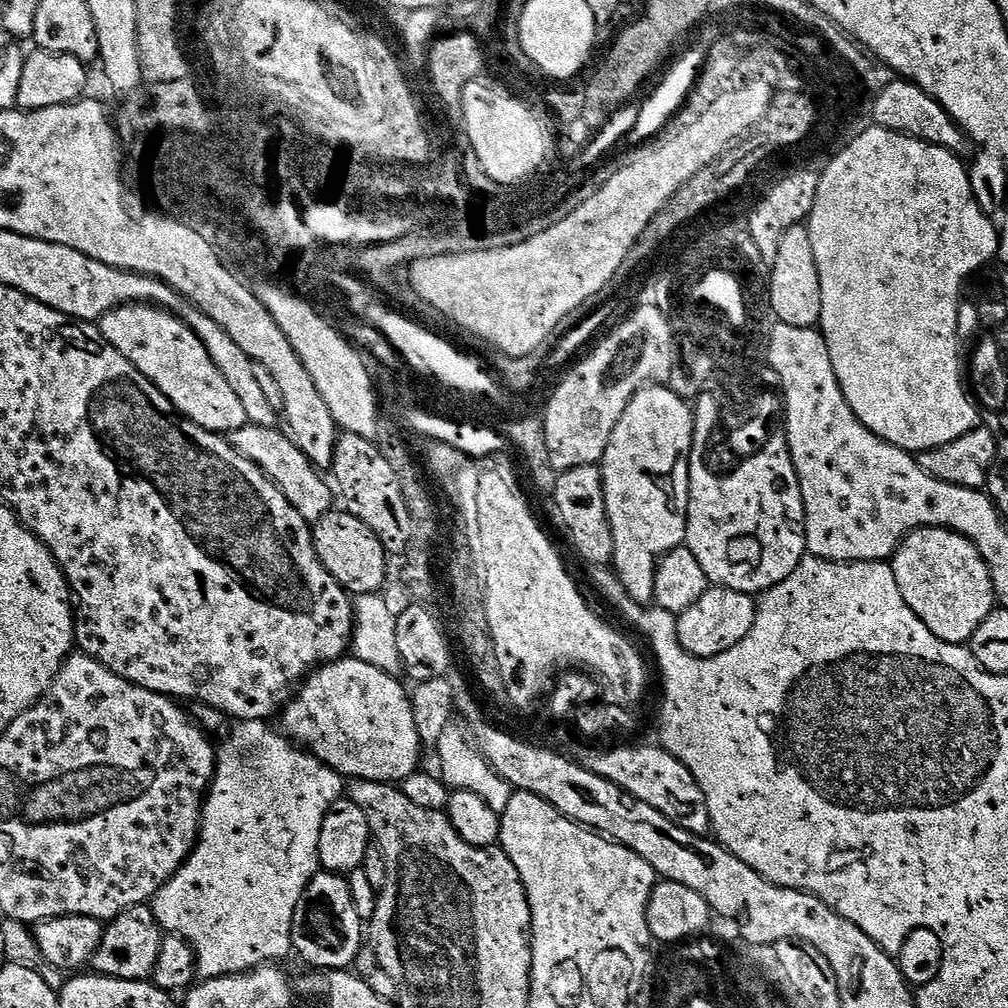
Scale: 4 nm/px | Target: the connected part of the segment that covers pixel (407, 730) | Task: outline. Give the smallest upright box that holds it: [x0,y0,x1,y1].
[283,658,422,782]

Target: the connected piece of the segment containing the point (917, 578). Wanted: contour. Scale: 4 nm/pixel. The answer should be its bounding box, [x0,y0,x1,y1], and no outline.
[891,528,998,645]

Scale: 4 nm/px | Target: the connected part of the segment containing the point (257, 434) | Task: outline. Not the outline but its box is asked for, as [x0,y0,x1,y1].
[231,423,333,522]

